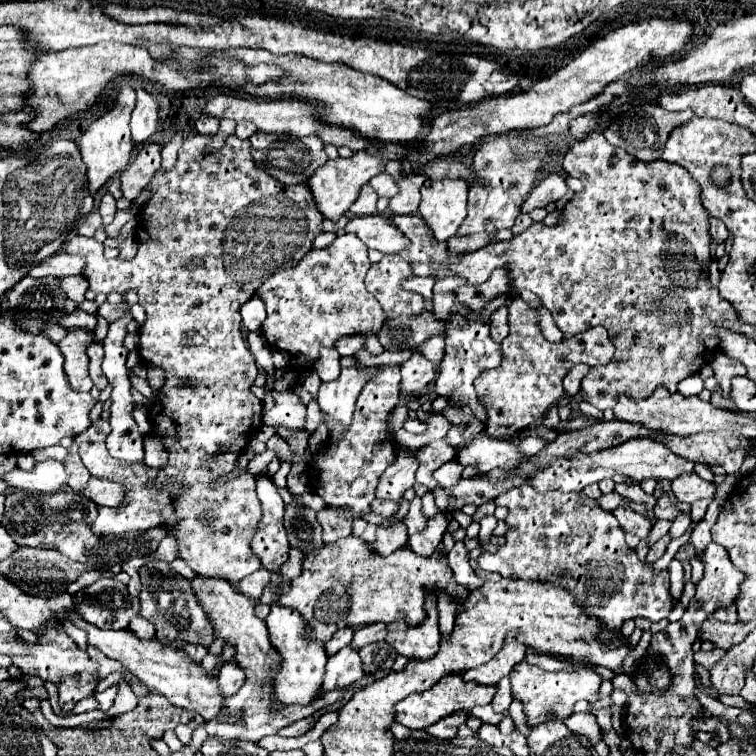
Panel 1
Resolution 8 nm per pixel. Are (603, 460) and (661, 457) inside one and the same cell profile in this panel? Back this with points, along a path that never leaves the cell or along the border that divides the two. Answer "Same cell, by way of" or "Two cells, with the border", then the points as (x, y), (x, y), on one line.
Same cell, by way of (632, 458)

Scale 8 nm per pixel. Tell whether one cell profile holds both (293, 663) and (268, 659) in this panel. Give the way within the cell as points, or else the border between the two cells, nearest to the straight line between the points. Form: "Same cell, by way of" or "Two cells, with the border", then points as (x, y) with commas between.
Two cells, with the border (265, 620), (269, 640), (282, 658), (280, 668), (277, 670), (277, 675), (274, 679), (277, 702)

